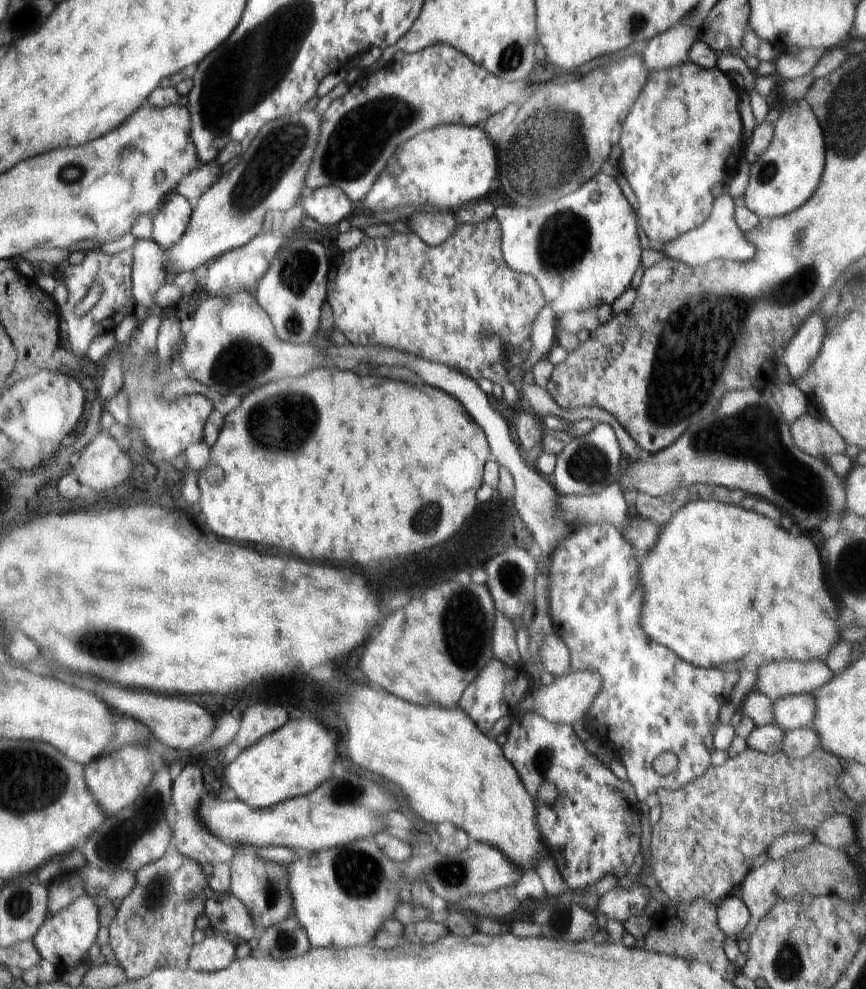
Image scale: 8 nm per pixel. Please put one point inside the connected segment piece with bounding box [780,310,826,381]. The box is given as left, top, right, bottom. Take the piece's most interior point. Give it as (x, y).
(799, 354)

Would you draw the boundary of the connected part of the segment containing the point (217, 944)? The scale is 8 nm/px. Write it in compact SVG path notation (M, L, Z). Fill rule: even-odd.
M223 934L205 936L202 942L193 944L188 957L188 967L198 972L224 970L234 959L236 948Z

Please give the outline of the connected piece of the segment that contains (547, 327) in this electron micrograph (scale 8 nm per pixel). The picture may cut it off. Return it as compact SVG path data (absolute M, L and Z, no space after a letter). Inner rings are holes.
M546 305L538 312L528 340L530 354L528 359L519 366L522 372L532 370L539 360L548 358L548 353L552 350L552 346L556 344L557 340L554 335L556 334L556 330L554 330L556 318L556 312L550 306Z

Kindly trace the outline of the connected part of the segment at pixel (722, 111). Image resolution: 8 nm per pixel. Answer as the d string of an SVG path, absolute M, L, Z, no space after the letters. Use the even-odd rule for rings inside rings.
M689 60L682 62L680 66L668 68L668 70L652 70L649 72L646 84L642 88L638 100L634 102L632 110L628 113L624 124L622 124L622 134L619 138L620 148L622 149L621 158L619 160L620 173L626 178L626 182L630 184L630 188L636 194L638 200L637 219L638 224L642 227L642 231L649 240L660 241L668 243L678 238L685 232L698 228L710 216L711 208L714 202L712 195L712 187L716 182L722 181L724 183L730 182L736 172L738 166L744 159L743 133L744 126L742 126L742 119L740 119L740 112L738 110L738 100L741 97L741 90L733 82L733 80L724 74L718 67L711 69L700 68L696 64L692 64Z

